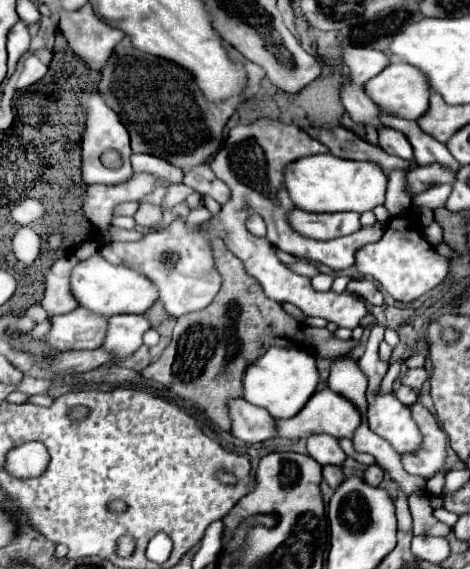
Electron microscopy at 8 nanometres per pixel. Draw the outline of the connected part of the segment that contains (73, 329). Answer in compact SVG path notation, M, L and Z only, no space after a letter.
M77 307L67 315L53 317L51 331L43 339L57 351L97 349L103 345L107 321L107 315L93 315L93 311Z

